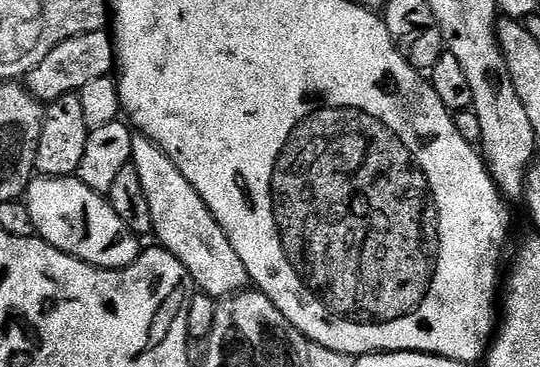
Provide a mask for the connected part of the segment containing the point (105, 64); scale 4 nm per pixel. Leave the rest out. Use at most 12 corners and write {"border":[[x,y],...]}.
{"border":[[98,29],[57,43],[25,77],[44,103],[116,68]]}

